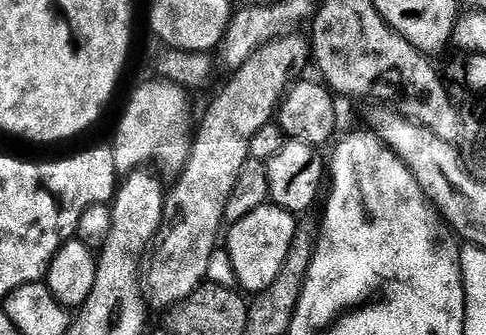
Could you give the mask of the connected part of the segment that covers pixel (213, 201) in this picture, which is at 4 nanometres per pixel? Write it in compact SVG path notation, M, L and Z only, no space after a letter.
M275 36L260 49L253 50L250 57L238 69L238 74L223 87L215 97L214 102L206 109L202 117L202 126L197 126L192 137L190 158L186 161L181 173L177 174L174 190L167 192L164 197L164 212L160 236L152 249L152 256L148 261L148 268L144 273L144 289L148 294L151 306L166 305L173 307L189 299L204 282L210 273L210 260L214 257L214 248L219 248L218 232L226 221L225 208L228 207L230 193L240 179L240 169L243 167L242 157L248 159L250 144L253 137L265 125L275 120L279 112L283 97L288 90L303 76L302 73L312 61L312 45L302 37Z

